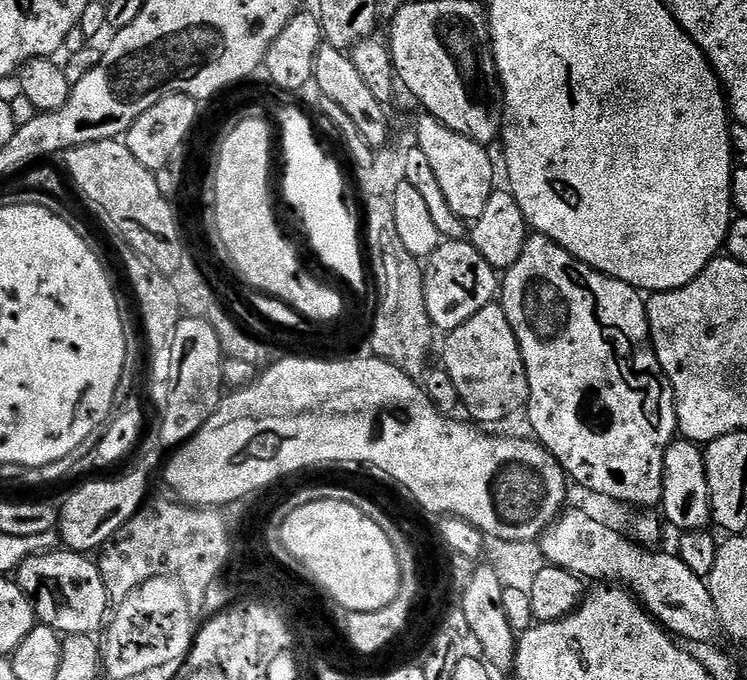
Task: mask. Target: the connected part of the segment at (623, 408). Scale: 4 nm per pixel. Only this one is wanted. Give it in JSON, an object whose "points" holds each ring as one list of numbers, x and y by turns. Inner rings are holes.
{"points":[[539,234,529,235,526,246,522,250,522,258,514,262,514,266,506,269,498,293,498,303,504,309,506,318,518,338,518,346,522,354,522,362,526,366,528,379,527,413,532,427,532,436,543,444,545,450,560,463,572,484,581,484,589,490,606,494,609,498,636,508,652,508,660,504,664,489,663,458,672,442,677,439,676,399,672,393,670,382,658,362,652,349,652,335,648,329,648,315,644,309,646,300,637,289,626,282,616,280,613,276,602,274,590,266,586,266,578,258,574,258,558,242]]}

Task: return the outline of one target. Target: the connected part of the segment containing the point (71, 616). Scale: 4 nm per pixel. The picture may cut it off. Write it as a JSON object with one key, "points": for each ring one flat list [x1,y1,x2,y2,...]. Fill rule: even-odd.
{"points":[[71,550,43,552,41,556,26,558,26,562,22,562,22,566,16,569,14,579,19,584,20,589,28,596,28,599,32,601,32,606,36,610,37,621,50,626,54,631,64,636,73,636,74,634,91,636,99,633,109,619,110,597,108,587,100,573,99,563,87,555]]}

